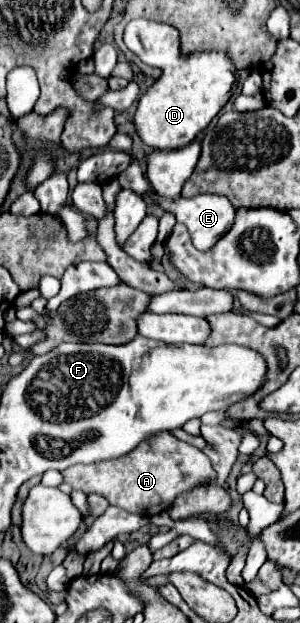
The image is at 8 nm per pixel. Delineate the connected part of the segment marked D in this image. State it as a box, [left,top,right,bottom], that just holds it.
[125,18,235,150]

